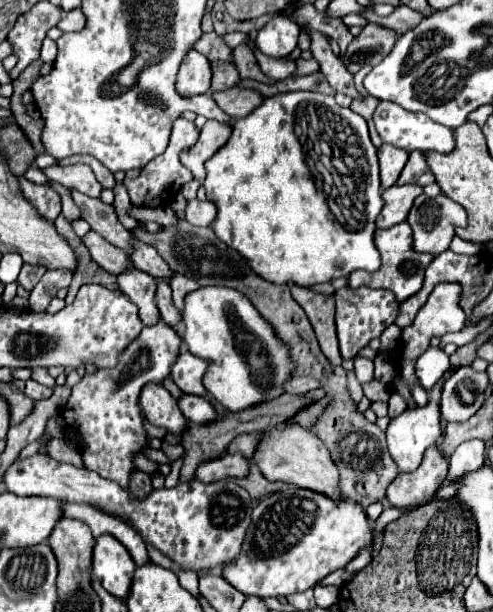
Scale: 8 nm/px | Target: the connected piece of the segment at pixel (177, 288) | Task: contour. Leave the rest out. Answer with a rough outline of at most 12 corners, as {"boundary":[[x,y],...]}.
{"boundary":[[174,273],[170,287],[176,309],[184,309],[184,295],[200,287]]}

